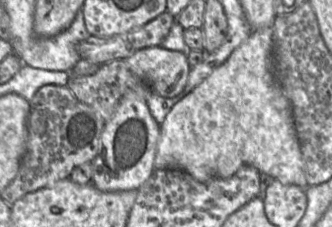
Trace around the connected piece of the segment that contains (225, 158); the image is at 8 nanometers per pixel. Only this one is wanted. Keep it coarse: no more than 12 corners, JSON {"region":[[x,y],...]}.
{"region":[[272,27],[160,124],[155,169],[309,186]]}

